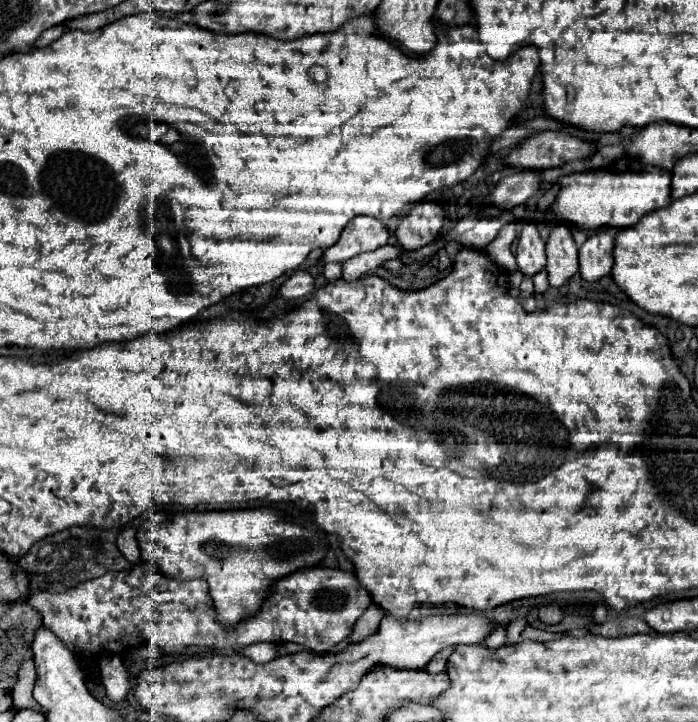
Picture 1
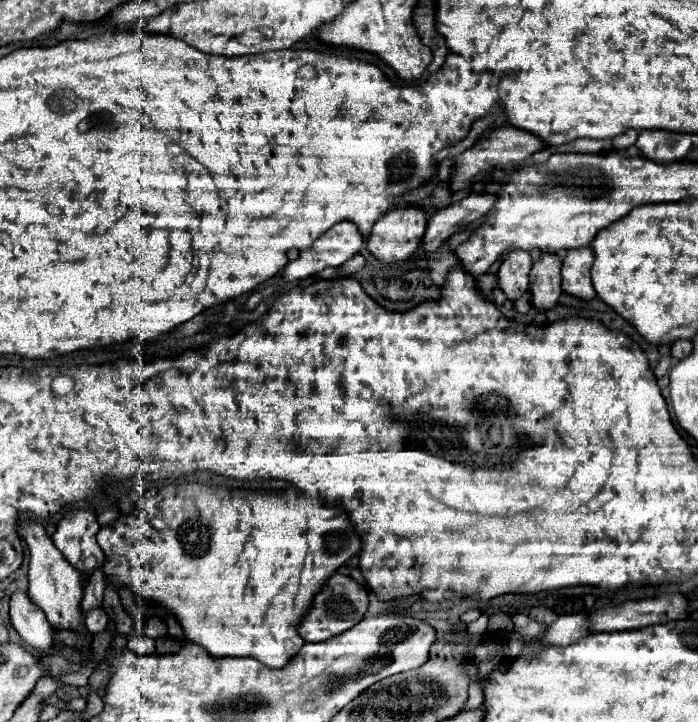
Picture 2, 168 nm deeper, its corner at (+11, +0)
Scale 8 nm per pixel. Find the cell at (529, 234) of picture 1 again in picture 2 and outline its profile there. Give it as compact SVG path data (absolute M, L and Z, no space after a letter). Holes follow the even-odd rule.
M509 252L499 266L499 288L505 292L507 300L517 300L529 290L529 252Z

